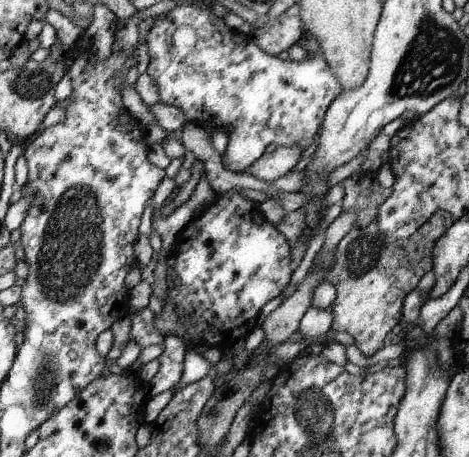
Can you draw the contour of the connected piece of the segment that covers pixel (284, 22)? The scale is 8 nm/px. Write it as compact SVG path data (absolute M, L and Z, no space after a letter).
M299 1L277 18L268 21L264 28L254 30L257 45L270 56L277 57L280 52L289 50L303 38L303 20Z

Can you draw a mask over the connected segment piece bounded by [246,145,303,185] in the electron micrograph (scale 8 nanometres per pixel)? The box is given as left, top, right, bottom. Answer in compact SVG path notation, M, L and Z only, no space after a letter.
M298 145L277 146L271 153L266 153L251 164L246 173L250 173L257 179L265 180L272 185L282 175L288 174L302 160L302 149Z

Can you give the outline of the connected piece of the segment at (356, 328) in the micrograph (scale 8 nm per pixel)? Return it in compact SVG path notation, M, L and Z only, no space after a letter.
M358 172L342 181L344 197L341 206L344 211L353 210L356 215L353 227L336 245L331 267L325 272L324 280L336 287L336 296L330 312L333 321L330 332L348 332L365 357L376 354L387 343L388 336L396 324L401 324L401 310L406 296L414 291L424 274L433 270L434 243L452 226L453 216L446 211L436 211L418 230L405 239L388 240L379 233L377 214L380 205L391 195L392 188L385 188L378 183L374 172Z

